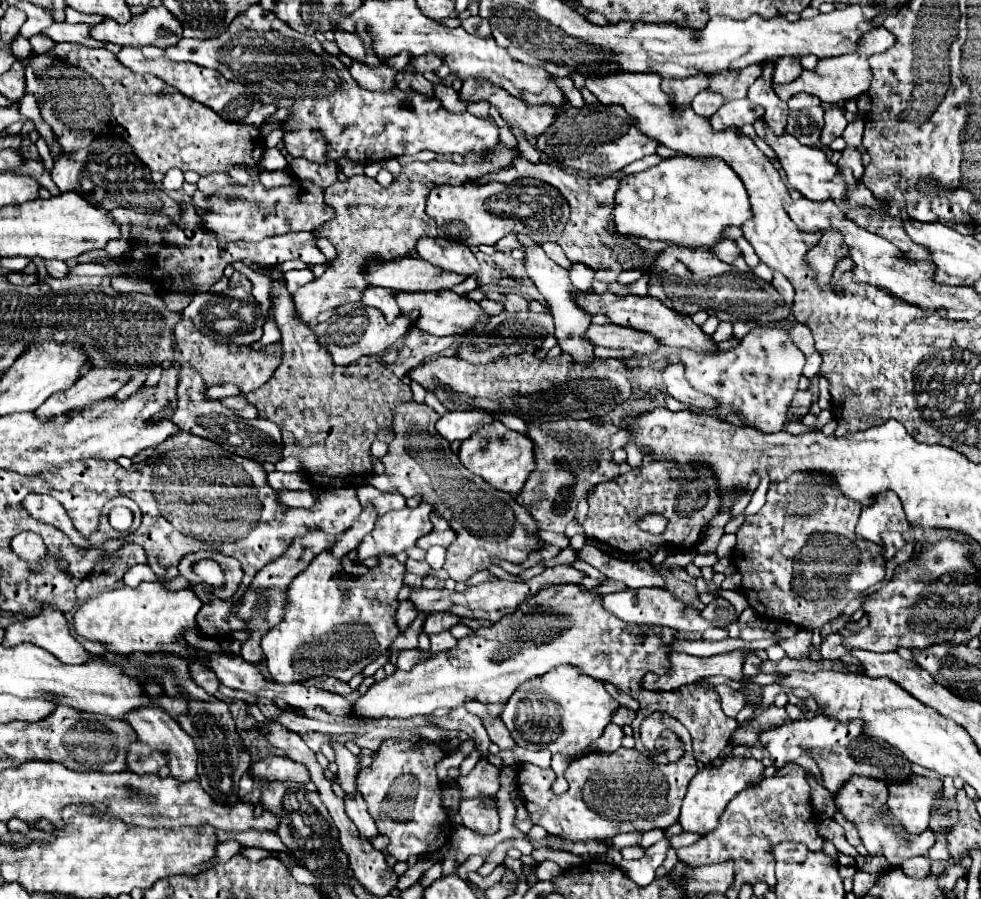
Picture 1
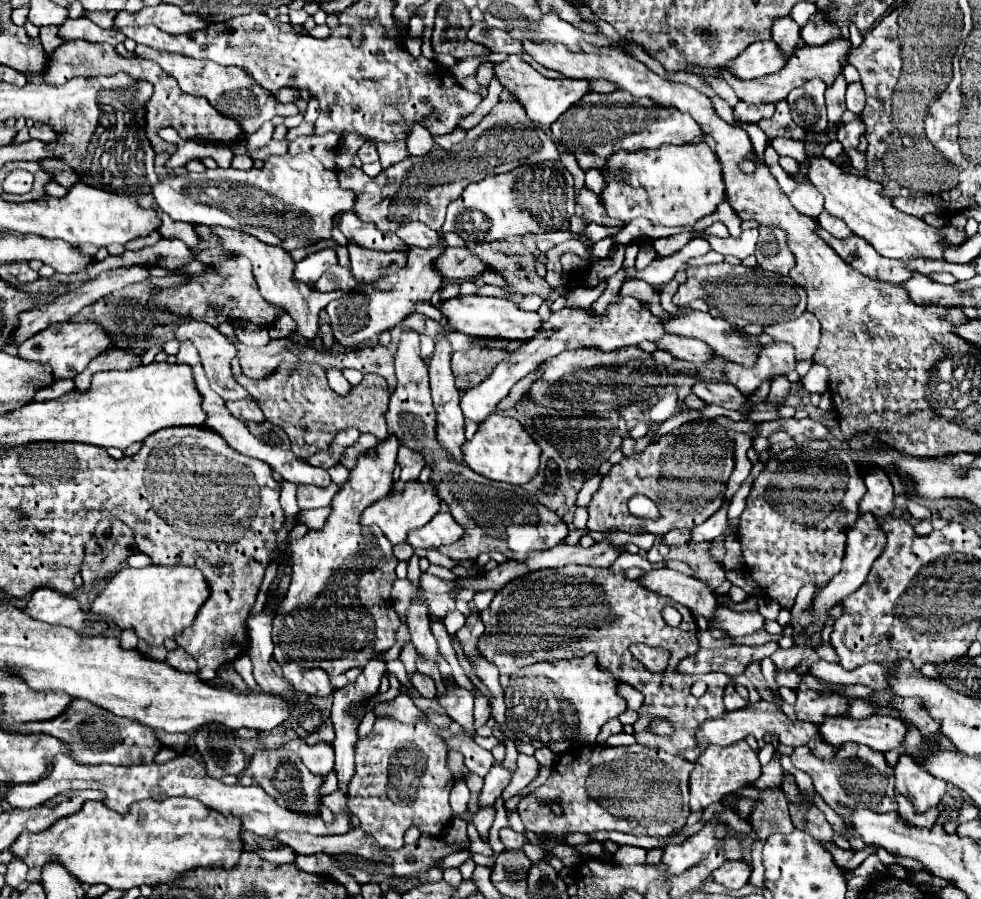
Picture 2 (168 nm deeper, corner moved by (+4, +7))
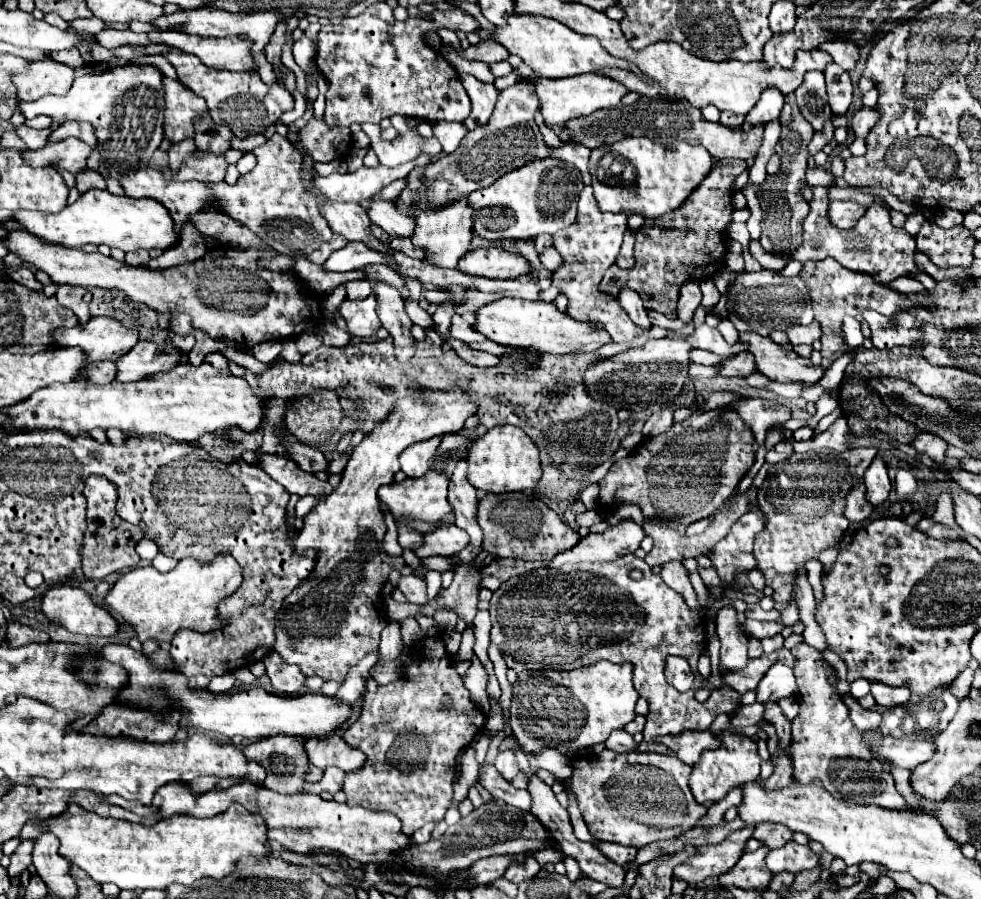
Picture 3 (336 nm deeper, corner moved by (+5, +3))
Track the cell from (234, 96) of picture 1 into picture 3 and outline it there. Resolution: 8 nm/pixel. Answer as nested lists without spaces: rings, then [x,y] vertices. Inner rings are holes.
[[[170,50],[164,54],[170,64],[176,68],[180,82],[190,88],[194,94],[206,100],[208,112],[216,124],[222,124],[232,130],[234,136],[246,138],[252,134],[262,134],[268,126],[272,126],[286,110],[294,108],[294,96],[280,82],[264,84],[258,72],[232,72],[232,70],[216,70],[206,66],[200,58],[190,56],[182,50]]]

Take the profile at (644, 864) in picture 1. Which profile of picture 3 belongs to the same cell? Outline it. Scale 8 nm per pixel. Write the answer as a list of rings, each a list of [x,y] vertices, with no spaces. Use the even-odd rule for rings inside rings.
[[[592,840],[592,844],[610,860],[616,862],[618,866],[624,866],[628,860],[632,860],[636,856],[638,850],[630,848],[630,846],[622,846],[622,844],[612,844],[612,842],[602,842],[602,840]]]

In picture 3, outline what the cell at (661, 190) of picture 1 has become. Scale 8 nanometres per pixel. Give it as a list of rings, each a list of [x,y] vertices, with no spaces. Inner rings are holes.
[[[626,136],[594,148],[588,172],[602,212],[638,212],[646,218],[654,218],[682,206],[690,190],[706,178],[710,166],[712,156],[704,146],[692,146],[674,138],[664,144],[660,138]]]

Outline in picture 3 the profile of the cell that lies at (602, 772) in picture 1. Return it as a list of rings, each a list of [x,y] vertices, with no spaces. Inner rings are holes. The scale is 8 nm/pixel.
[[[602,750],[596,758],[574,758],[572,768],[570,790],[576,794],[578,808],[590,834],[598,840],[642,848],[650,842],[680,836],[694,828],[706,814],[706,808],[694,800],[688,786],[692,768],[678,756],[654,752],[618,754]]]

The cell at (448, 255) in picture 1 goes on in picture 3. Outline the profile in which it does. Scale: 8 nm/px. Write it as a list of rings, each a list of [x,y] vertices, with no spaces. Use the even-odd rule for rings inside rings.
[[[374,200],[372,206],[368,208],[370,220],[372,224],[380,226],[384,232],[388,232],[390,236],[412,236],[414,234],[414,220],[408,218],[406,214],[402,214],[394,202],[380,202]]]

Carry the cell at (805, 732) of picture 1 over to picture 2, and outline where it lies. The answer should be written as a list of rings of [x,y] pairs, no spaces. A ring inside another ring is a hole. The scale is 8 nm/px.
[[[879,714],[861,720],[851,716],[831,716],[817,724],[817,728],[819,736],[833,746],[859,742],[879,752],[901,750],[905,738],[905,724],[901,720]]]

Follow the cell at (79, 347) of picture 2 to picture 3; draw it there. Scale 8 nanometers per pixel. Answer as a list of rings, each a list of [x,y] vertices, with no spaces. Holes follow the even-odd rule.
[[[92,318],[86,326],[78,324],[74,328],[58,328],[54,332],[56,344],[78,346],[94,358],[116,362],[126,350],[138,342],[138,330],[126,328],[116,318]]]

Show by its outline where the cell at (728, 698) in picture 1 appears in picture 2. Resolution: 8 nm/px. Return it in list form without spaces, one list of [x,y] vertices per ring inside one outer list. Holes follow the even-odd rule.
[[[729,684],[729,686],[725,688],[723,704],[725,704],[725,710],[739,710],[739,706],[747,706],[747,702],[735,692],[735,686],[733,686],[733,684]]]

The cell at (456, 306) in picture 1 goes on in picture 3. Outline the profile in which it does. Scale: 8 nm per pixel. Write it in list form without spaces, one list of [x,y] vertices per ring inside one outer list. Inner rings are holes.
[[[500,298],[478,310],[476,330],[486,338],[512,348],[536,350],[548,354],[572,354],[572,352],[596,352],[598,348],[612,344],[610,334],[596,322],[580,322],[560,312],[552,302],[528,302],[520,298]]]

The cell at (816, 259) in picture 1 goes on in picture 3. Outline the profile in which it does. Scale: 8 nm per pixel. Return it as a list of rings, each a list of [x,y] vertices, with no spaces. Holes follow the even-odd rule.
[[[834,200],[830,204],[830,222],[834,222],[834,226],[838,228],[848,228],[854,226],[854,222],[858,222],[864,216],[866,208],[858,202],[852,200]]]

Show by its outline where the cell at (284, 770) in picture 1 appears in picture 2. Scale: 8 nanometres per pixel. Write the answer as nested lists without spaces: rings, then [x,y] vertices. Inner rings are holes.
[[[303,740],[301,742],[291,742],[285,744],[285,748],[295,748],[295,752],[299,754],[299,758],[303,760],[303,764],[317,776],[329,774],[333,770],[333,748],[327,742],[319,742],[315,746],[307,746]]]

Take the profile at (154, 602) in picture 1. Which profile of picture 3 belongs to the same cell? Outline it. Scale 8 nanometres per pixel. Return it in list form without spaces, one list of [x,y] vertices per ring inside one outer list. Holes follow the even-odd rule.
[[[218,554],[212,564],[202,564],[196,558],[184,558],[180,564],[162,574],[154,566],[136,568],[120,576],[106,596],[106,608],[118,612],[134,626],[140,642],[158,640],[170,642],[182,628],[196,632],[210,632],[224,628],[226,622],[218,618],[218,602],[234,594],[242,584],[242,568],[230,554]]]

